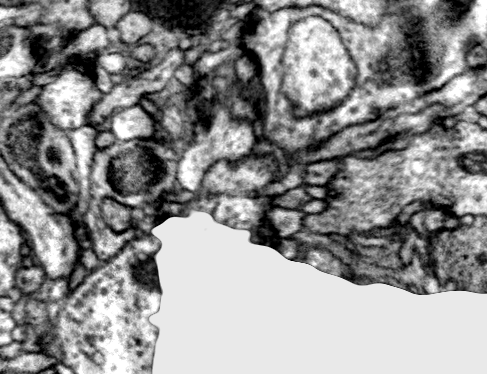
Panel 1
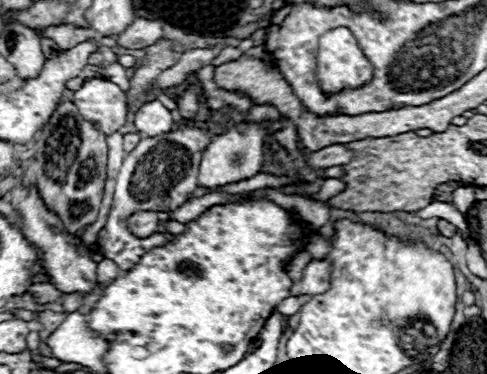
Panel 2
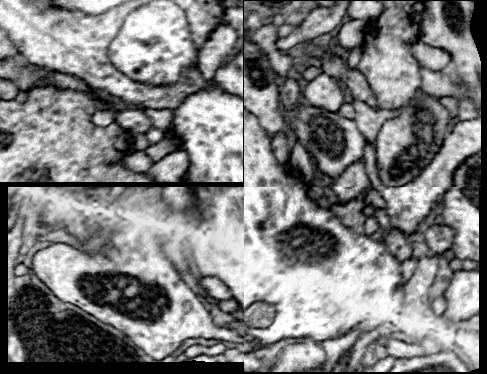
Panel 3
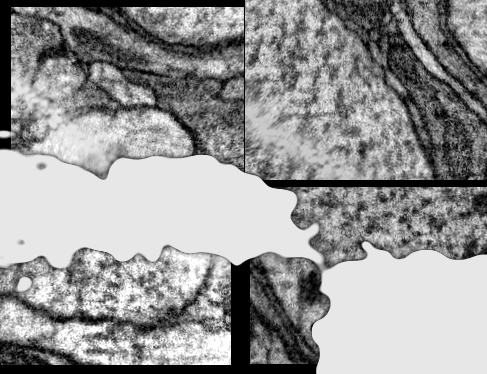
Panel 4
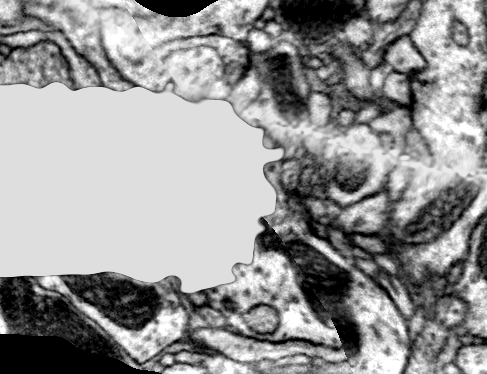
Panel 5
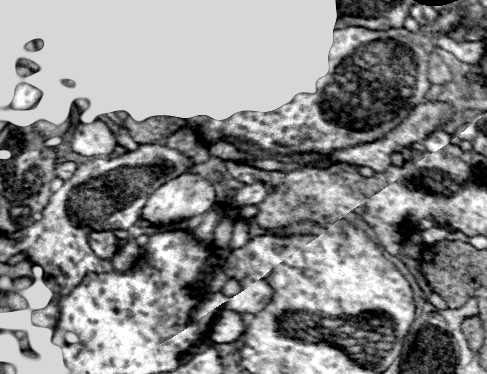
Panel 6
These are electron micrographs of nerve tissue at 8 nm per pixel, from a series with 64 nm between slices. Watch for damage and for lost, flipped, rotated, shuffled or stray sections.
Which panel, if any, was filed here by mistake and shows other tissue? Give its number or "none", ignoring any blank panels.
4

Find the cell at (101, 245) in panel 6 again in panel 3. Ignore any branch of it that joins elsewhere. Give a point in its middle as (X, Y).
(354, 182)

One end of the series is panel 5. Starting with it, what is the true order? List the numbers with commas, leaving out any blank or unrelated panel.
5, 3, 1, 2, 6

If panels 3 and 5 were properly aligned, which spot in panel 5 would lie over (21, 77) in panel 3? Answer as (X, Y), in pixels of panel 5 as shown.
(12, 32)

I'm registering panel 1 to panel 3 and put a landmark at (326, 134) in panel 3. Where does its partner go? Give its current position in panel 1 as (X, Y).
(129, 169)

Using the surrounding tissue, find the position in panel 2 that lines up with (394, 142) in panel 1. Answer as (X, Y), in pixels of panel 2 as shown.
(413, 129)

